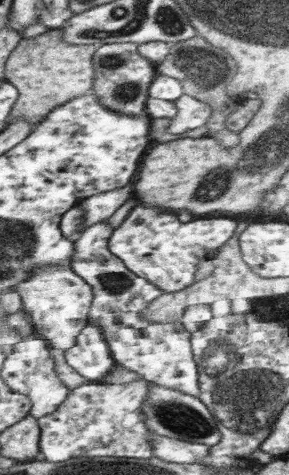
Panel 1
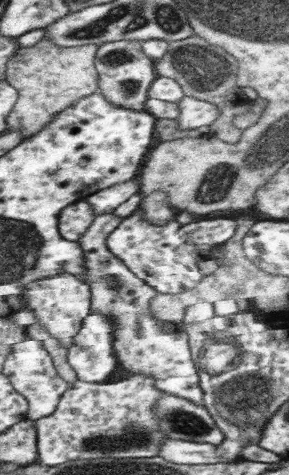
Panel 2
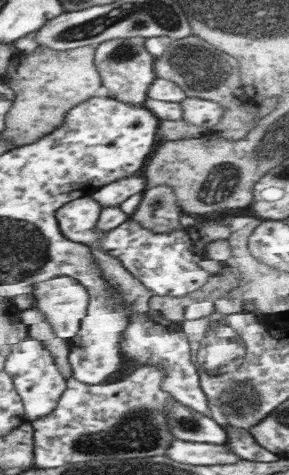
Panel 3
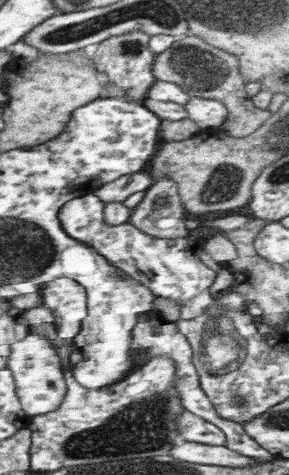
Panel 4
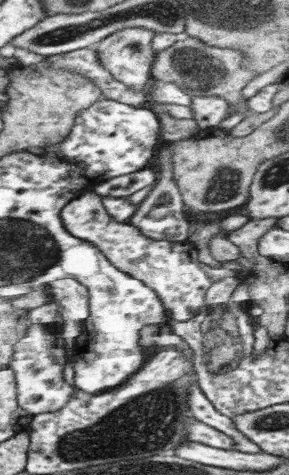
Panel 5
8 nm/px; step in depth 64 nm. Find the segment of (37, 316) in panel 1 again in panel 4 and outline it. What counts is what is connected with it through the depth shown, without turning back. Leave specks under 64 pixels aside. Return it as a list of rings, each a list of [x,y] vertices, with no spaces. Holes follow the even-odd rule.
[[[63,278],[41,286],[45,306],[55,312],[57,336],[73,342],[83,332],[83,324],[89,318],[89,292],[79,280]]]

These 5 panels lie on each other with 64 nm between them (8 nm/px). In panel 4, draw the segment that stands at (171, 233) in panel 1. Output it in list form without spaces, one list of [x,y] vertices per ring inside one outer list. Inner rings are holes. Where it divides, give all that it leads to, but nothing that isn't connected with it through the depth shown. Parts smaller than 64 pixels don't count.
[[[87,194],[83,198],[71,200],[61,210],[61,220],[69,236],[97,248],[111,264],[115,264],[121,272],[127,272],[129,278],[135,278],[149,286],[159,298],[177,302],[181,306],[181,320],[191,320],[203,316],[203,308],[211,306],[215,298],[211,296],[211,286],[215,284],[219,270],[211,270],[201,262],[201,252],[205,250],[205,240],[177,238],[165,240],[155,238],[137,228],[135,224],[109,224],[107,222],[107,206],[97,194]]]

